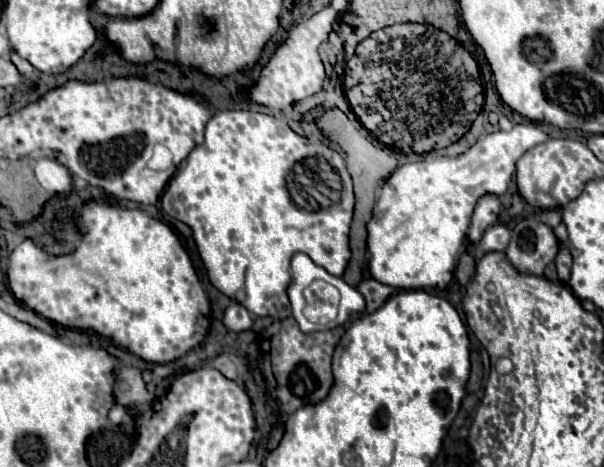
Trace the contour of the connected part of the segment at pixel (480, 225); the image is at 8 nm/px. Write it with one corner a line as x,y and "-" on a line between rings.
485,195
479,199
479,203
475,205
475,211
473,211
471,225
467,229
467,241
471,245
477,245
481,241
485,229
497,221
499,207
501,207
501,201
493,195

